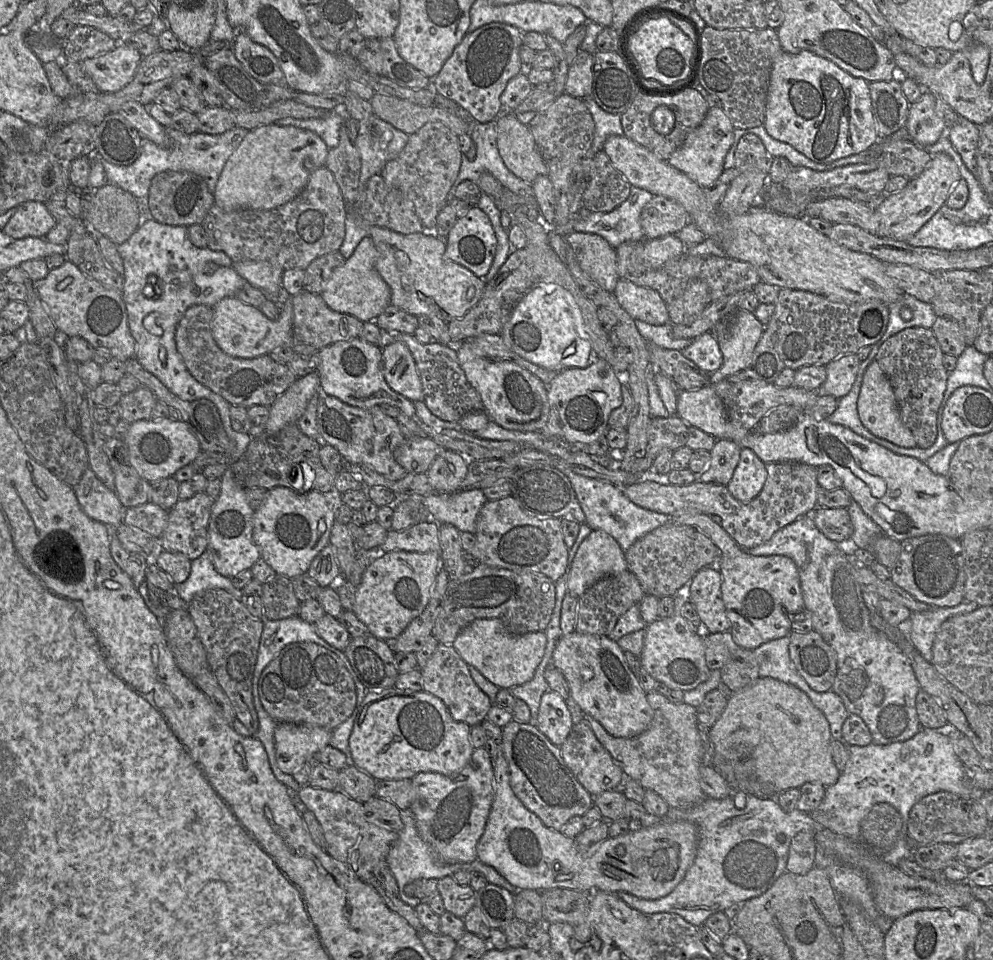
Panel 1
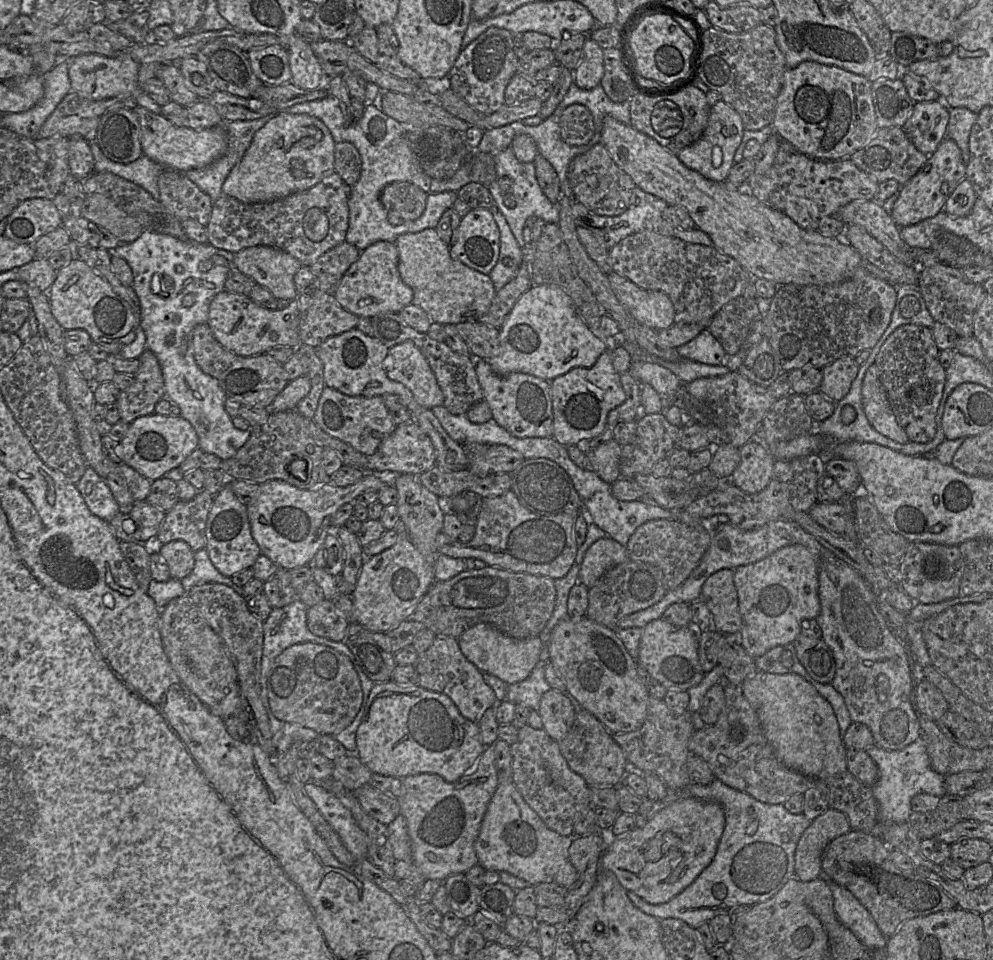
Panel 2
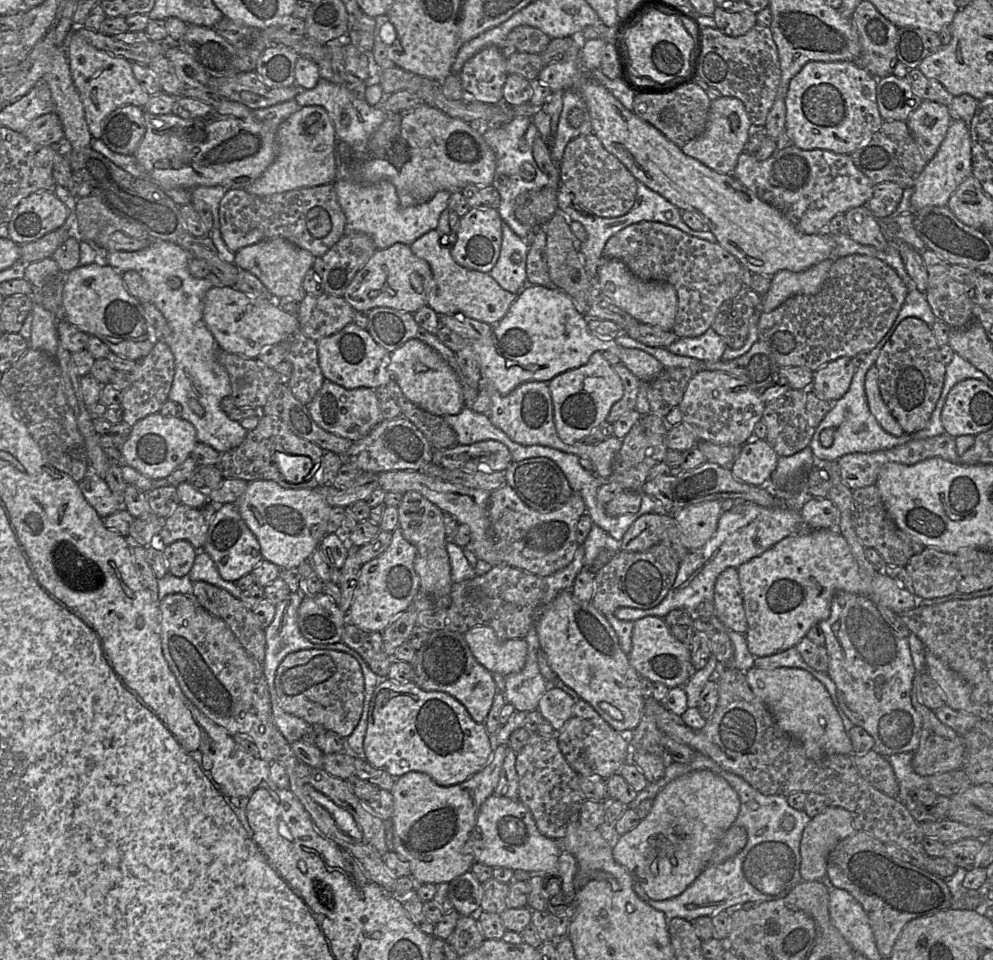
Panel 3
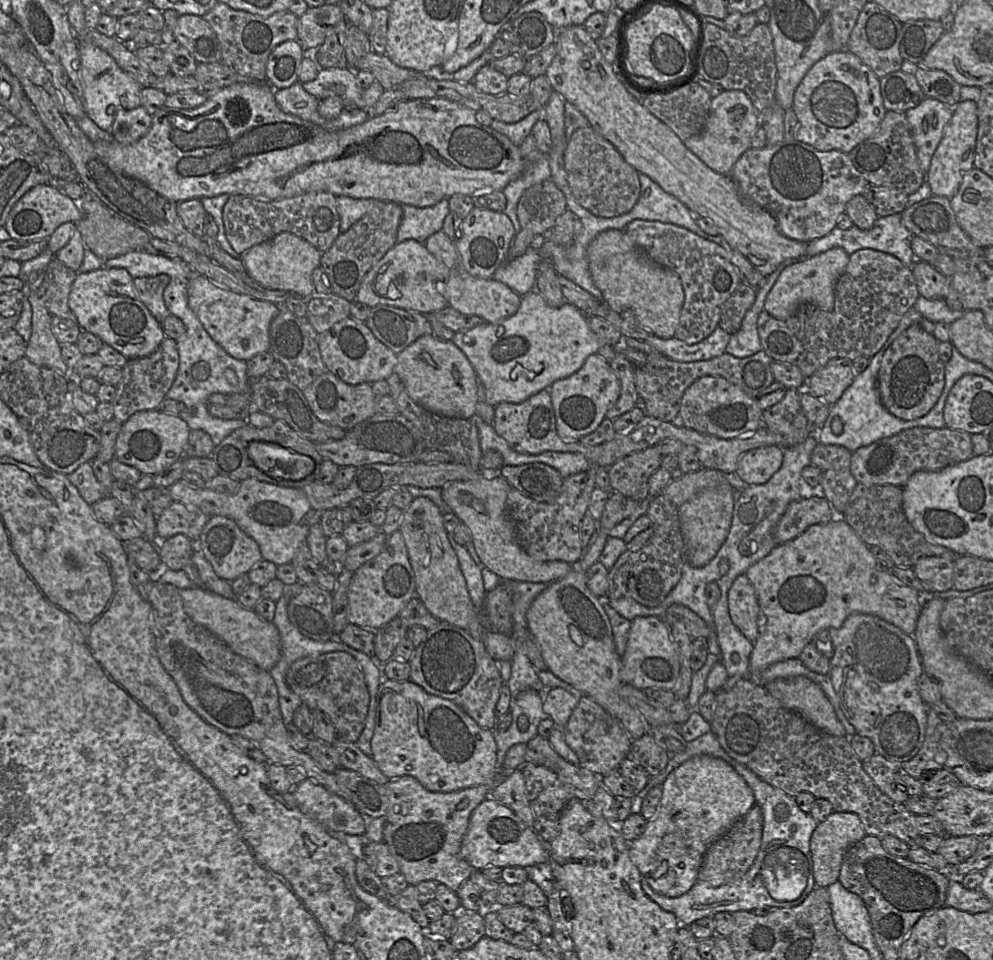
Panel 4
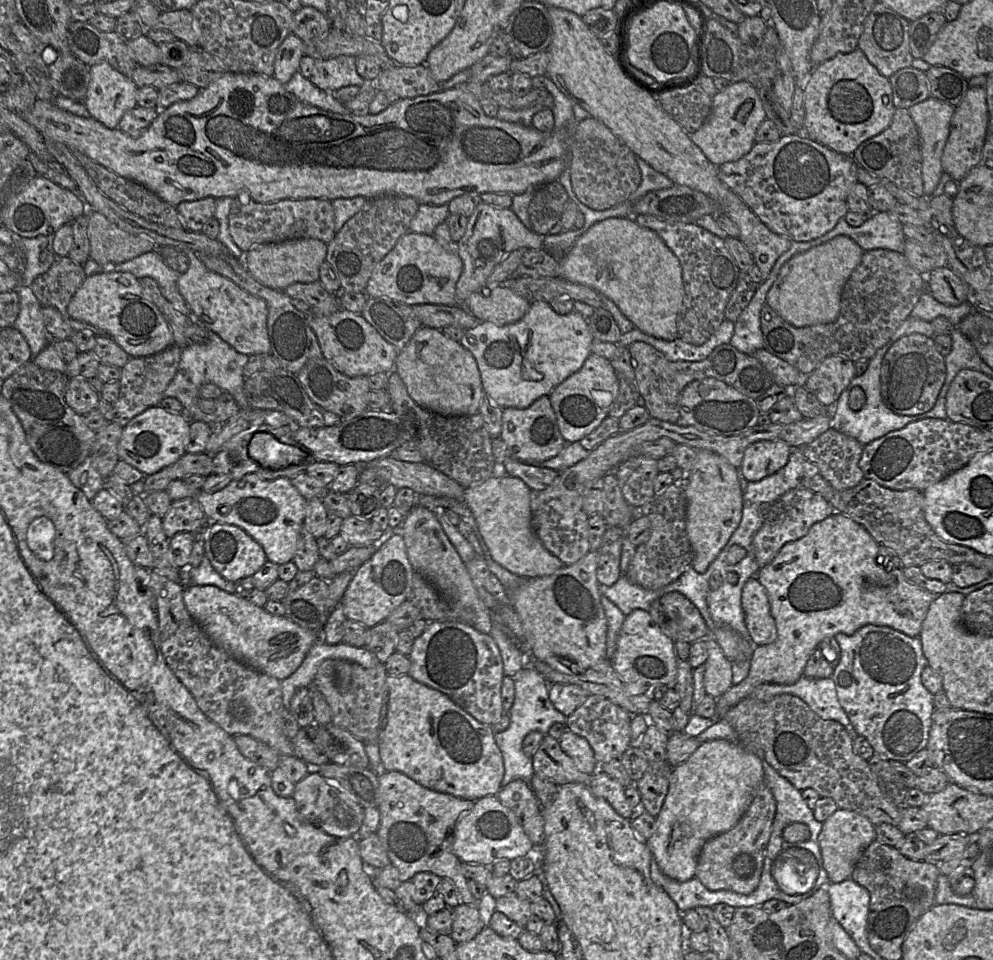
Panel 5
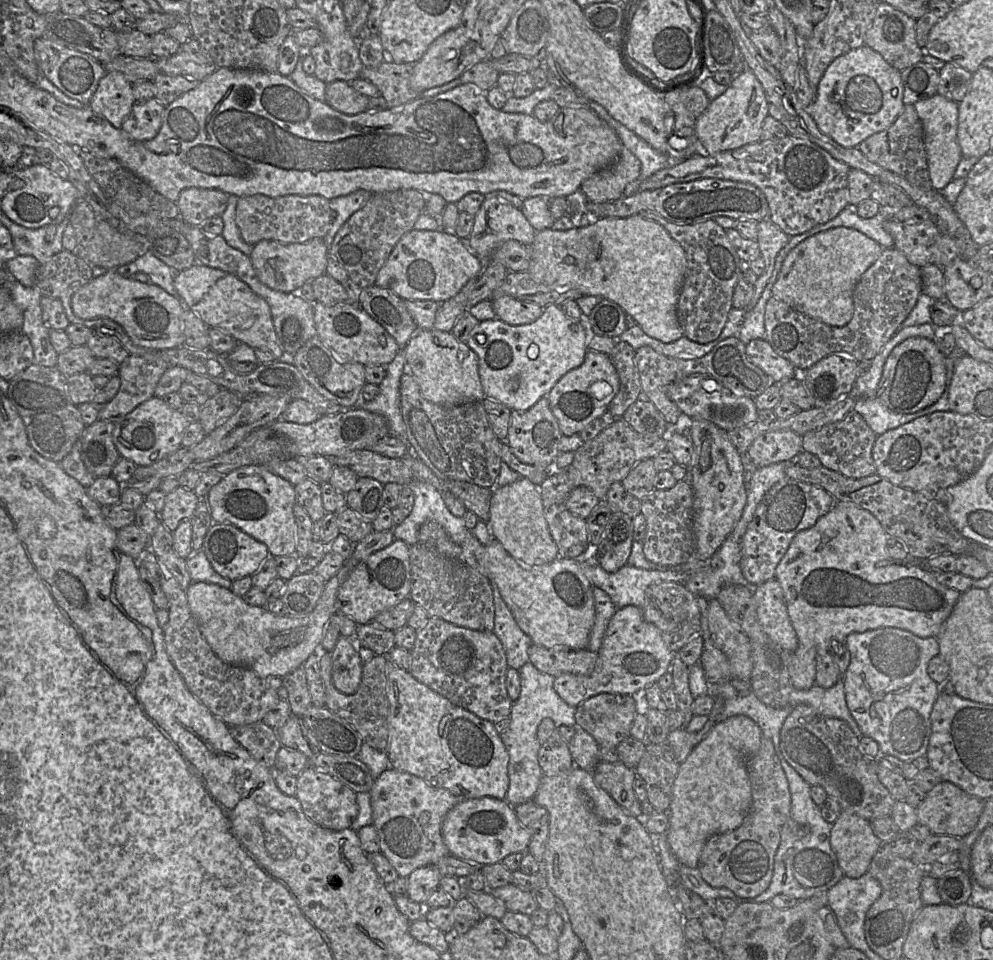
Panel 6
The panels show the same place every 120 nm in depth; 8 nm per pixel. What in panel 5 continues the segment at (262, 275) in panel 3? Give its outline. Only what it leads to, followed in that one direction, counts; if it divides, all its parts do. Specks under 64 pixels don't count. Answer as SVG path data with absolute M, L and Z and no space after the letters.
M290 239L252 247L244 254L243 263L249 273L262 285L283 291L295 283L318 281L319 269L325 261L327 250L328 244L318 239Z

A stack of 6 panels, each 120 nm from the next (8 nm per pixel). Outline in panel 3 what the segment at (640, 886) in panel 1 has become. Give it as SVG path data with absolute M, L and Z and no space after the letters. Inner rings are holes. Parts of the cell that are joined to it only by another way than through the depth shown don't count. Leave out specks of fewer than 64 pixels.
M696 770L669 782L657 794L647 817L629 832L621 835L613 847L613 857L638 882L649 898L667 900L680 895L708 867L708 861L718 843L734 824L740 799L736 791L721 776L710 770ZM489 796L481 805L470 844L475 862L490 867L523 870L531 875L555 876L562 852L559 841L542 835L530 810L519 800Z

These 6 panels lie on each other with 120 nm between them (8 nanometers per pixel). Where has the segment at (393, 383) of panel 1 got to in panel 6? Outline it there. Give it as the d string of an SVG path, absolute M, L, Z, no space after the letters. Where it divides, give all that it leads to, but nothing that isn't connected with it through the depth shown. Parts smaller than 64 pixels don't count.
M418 330L408 341L404 352L405 373L413 376L426 400L443 407L454 407L484 399L478 356L466 342L459 341L451 332Z

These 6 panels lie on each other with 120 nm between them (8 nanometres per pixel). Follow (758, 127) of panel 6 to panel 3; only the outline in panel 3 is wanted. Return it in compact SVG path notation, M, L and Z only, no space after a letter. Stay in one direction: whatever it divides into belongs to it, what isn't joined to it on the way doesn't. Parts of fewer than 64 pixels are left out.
M721 96L711 101L704 132L683 146L682 152L719 174L732 174L739 155L745 151L751 125L751 120L741 100Z

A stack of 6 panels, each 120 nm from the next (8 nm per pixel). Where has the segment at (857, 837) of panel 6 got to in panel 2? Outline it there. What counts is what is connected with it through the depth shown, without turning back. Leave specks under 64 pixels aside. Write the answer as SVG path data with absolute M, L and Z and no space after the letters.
M828 808L811 821L798 841L794 855L795 876L808 882L819 877L822 870L822 855L825 847L836 837L851 830L847 816Z

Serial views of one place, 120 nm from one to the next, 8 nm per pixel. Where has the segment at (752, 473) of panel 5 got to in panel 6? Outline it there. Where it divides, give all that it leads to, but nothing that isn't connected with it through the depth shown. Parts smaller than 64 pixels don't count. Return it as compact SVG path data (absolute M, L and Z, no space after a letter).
M769 431L757 437L747 454L755 468L793 460L802 450L802 438L797 433Z

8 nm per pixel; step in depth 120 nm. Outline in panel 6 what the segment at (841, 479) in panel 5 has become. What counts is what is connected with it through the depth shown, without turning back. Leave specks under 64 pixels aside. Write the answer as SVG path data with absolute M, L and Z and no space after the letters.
M852 409L842 420L801 436L802 450L815 455L822 467L849 478L860 479L876 474L872 449L877 437L864 418Z

